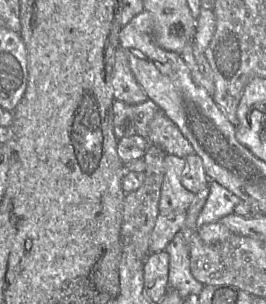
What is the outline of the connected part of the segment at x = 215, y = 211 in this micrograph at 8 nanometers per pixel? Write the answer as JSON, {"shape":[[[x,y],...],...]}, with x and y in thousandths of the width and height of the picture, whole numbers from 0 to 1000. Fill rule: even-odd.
{"shape":[[[789,592],[786,641],[741,720],[741,753],[782,734],[820,730],[838,714],[880,701],[902,655],[857,622]]]}

